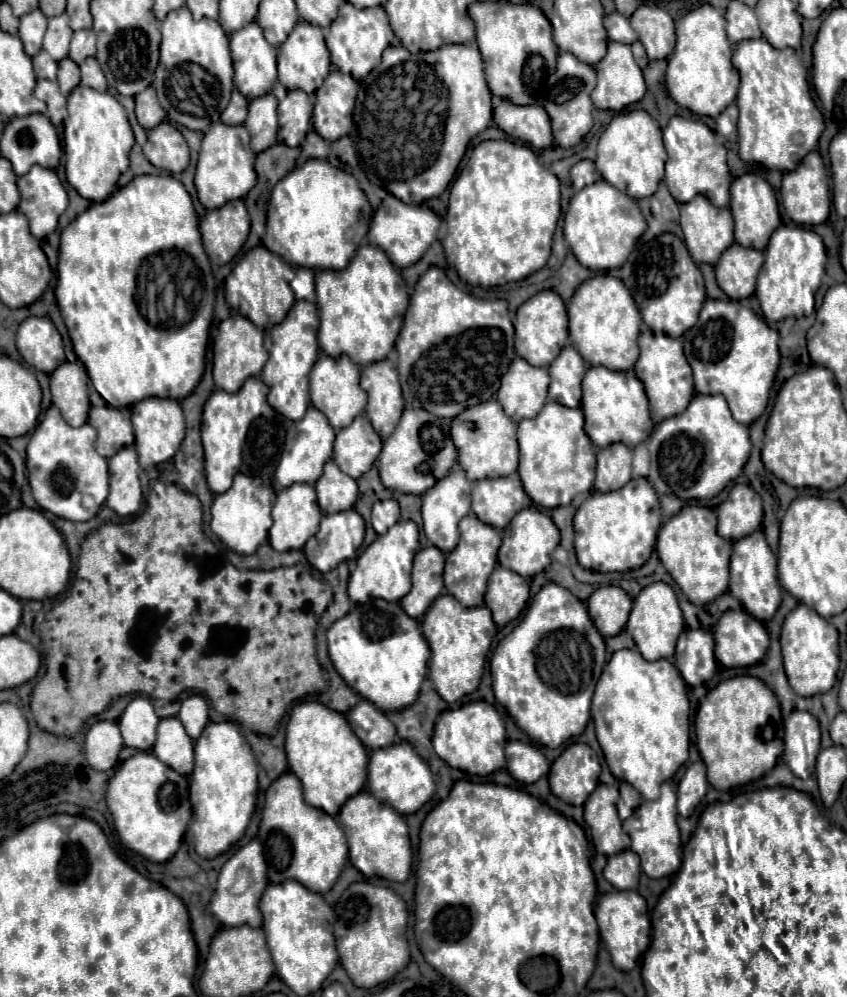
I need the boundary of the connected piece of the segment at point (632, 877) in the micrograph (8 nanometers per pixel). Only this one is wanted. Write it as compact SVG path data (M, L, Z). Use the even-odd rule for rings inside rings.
M633 850L615 854L609 858L603 874L617 890L635 890L639 884L639 874L641 874L639 856Z

